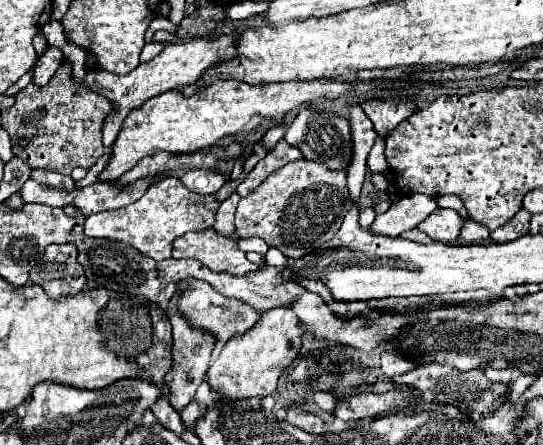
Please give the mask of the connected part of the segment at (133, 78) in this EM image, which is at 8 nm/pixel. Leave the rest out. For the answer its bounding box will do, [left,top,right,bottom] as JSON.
[43,20,239,148]

